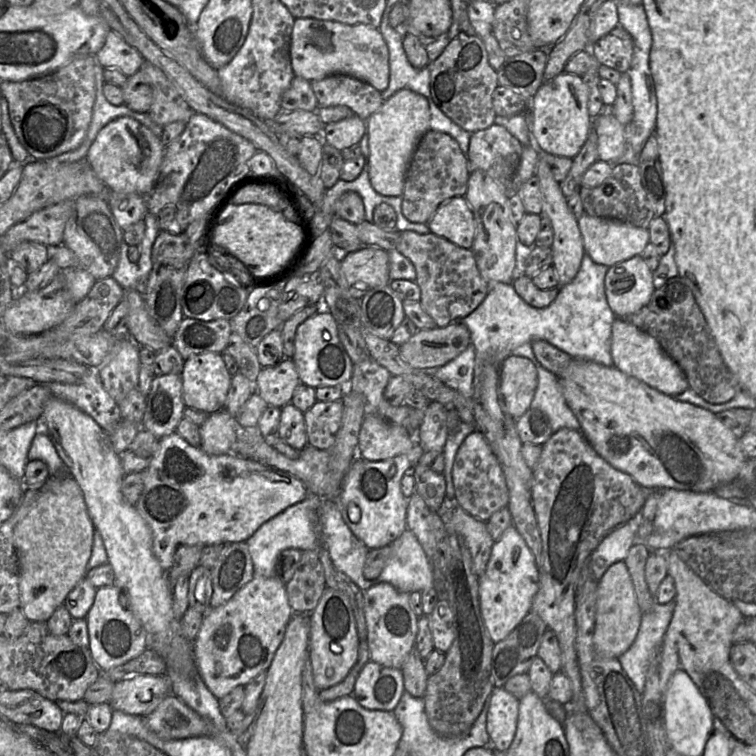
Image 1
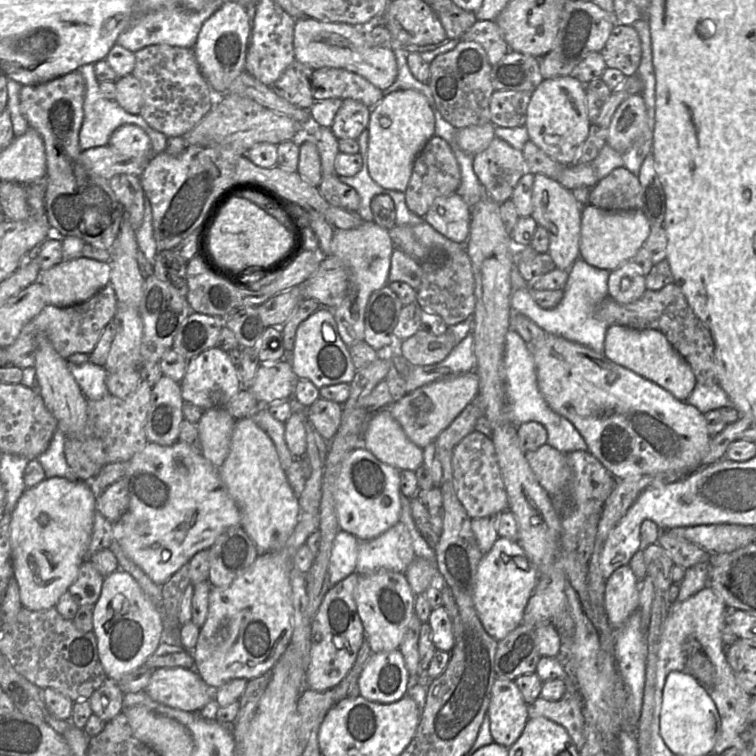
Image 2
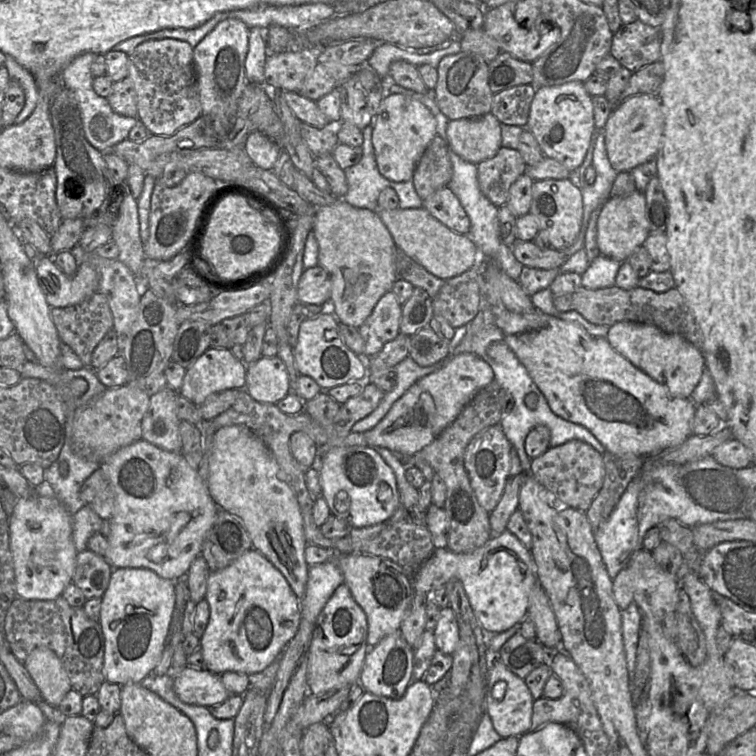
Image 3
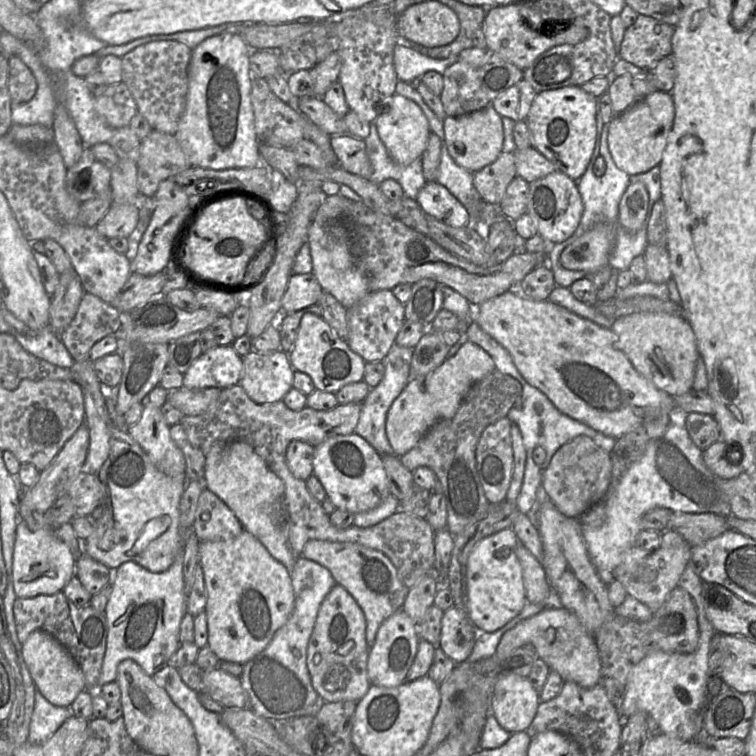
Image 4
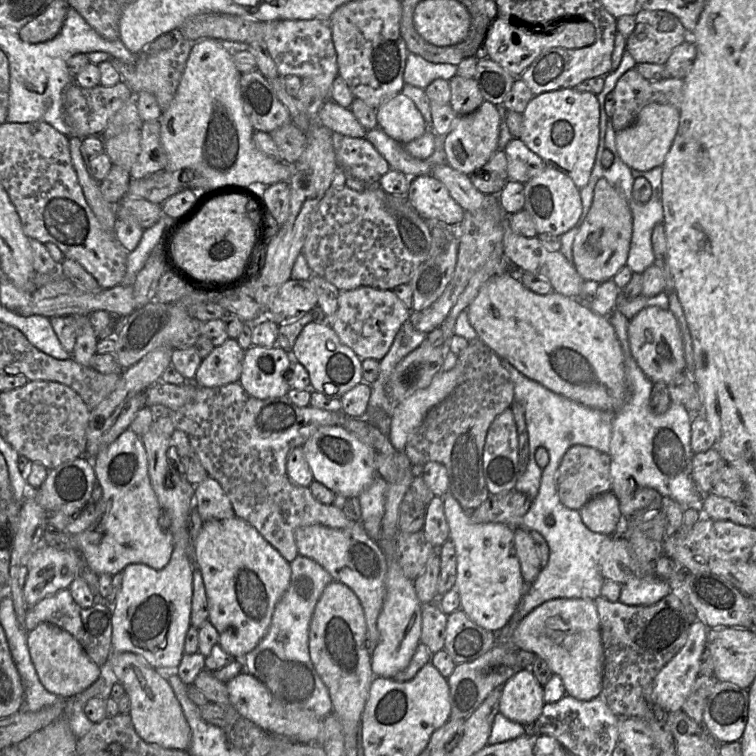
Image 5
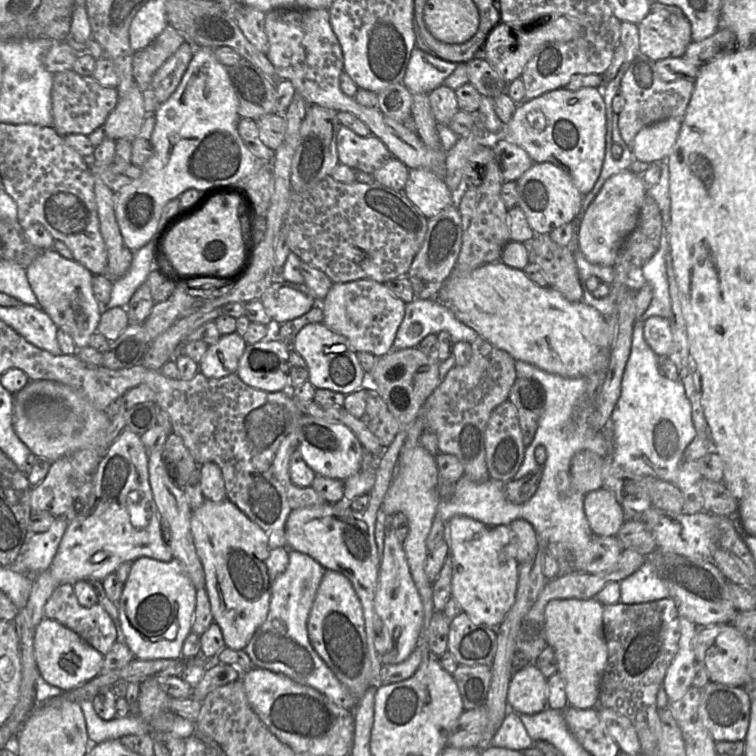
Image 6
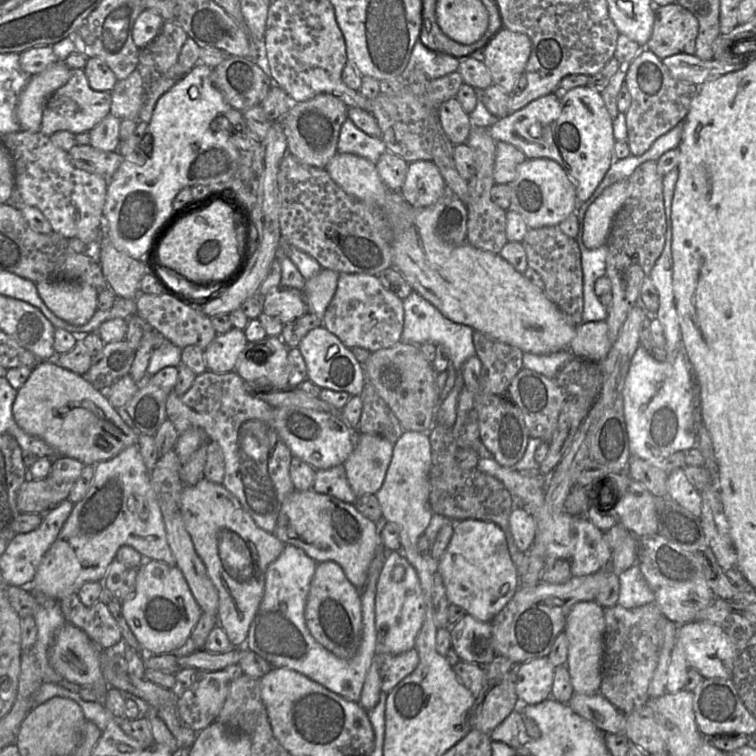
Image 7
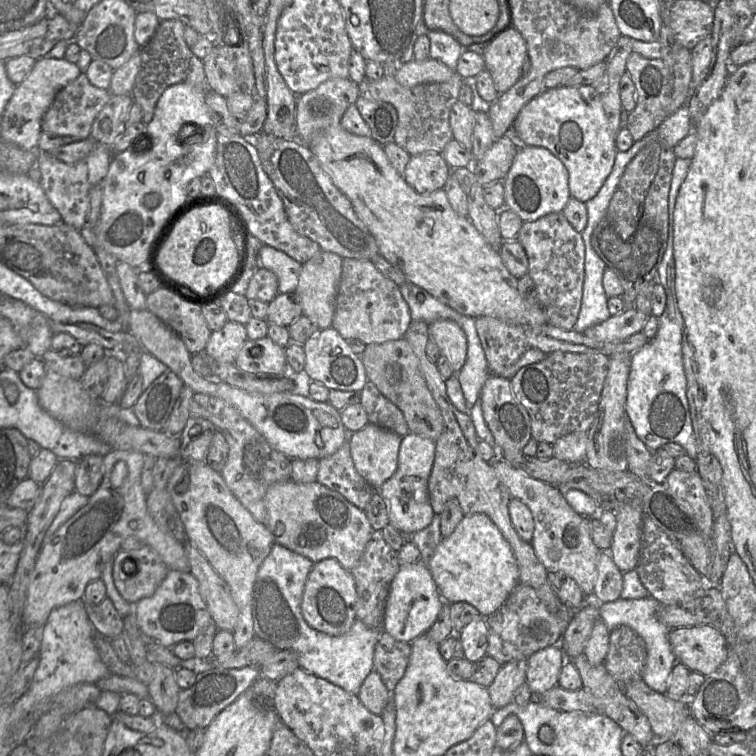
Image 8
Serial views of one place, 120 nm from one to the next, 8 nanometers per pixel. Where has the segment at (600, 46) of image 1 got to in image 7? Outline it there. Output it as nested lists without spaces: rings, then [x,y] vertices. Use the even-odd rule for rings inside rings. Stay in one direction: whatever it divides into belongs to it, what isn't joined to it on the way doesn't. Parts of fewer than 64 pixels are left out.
[[[675,2],[659,6],[646,47],[660,59],[677,53],[695,54],[698,32],[699,22],[691,11]]]

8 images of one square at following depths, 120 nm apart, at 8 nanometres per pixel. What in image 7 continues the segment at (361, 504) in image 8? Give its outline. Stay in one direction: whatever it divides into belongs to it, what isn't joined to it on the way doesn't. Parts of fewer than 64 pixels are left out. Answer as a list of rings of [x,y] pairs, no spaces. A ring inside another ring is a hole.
[[[344,464],[328,469],[316,470],[312,488],[320,494],[327,494],[339,500],[354,504],[357,500],[347,480]]]

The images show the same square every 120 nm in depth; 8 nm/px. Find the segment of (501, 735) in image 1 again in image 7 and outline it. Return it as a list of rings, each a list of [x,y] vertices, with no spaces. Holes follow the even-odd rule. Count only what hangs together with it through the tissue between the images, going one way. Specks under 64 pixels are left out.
[[[596,600],[578,602],[572,606],[563,629],[568,640],[565,663],[574,693],[593,695],[599,692],[604,655],[605,608]],[[547,656],[519,664],[515,670],[515,690],[518,700],[527,705],[551,697],[555,667]]]

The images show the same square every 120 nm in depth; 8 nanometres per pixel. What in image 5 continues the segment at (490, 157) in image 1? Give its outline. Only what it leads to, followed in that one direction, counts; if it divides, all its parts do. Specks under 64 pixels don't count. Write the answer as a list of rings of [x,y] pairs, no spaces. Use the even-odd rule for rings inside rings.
[[[498,149],[484,166],[468,176],[472,184],[482,193],[499,194],[509,180],[505,151]]]

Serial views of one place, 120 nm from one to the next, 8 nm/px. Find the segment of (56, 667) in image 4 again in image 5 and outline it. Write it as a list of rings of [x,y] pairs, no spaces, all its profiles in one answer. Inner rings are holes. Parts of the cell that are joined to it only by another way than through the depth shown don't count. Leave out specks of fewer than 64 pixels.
[[[42,622],[27,632],[26,640],[32,663],[47,691],[68,699],[86,690],[99,678],[101,667],[90,659],[80,643],[66,630]]]

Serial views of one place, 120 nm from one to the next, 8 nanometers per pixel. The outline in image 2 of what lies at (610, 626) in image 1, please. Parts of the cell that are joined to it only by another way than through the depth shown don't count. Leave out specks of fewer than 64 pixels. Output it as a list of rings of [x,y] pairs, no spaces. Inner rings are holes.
[[[629,565],[617,568],[605,581],[604,606],[614,629],[622,626],[639,609],[639,585]]]

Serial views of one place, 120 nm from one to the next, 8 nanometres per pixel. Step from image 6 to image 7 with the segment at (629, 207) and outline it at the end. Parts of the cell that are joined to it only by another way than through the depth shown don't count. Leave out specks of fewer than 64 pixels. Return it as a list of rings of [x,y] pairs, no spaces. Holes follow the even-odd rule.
[[[621,180],[605,188],[589,206],[583,226],[583,243],[587,248],[606,244],[614,219],[629,196],[629,180]]]

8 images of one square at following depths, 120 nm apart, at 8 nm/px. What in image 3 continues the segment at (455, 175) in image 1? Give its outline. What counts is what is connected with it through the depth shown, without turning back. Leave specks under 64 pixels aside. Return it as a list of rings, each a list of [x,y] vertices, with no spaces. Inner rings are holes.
[[[436,135],[416,165],[412,176],[414,188],[424,201],[435,191],[447,186],[451,178],[452,163],[446,145]]]

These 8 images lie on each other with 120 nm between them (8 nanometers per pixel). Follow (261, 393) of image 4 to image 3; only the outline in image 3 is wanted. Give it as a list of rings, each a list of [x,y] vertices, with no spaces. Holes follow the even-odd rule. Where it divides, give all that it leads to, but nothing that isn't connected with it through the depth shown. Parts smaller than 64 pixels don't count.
[[[260,357],[246,365],[245,389],[261,403],[276,404],[290,392],[289,375],[280,357]]]

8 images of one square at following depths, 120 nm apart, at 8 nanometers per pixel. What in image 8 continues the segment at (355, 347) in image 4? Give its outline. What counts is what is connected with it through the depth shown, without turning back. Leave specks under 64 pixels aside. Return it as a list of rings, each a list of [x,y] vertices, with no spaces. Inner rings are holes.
[[[343,260],[331,327],[345,340],[358,339],[369,345],[401,339],[411,321],[410,310],[400,287],[381,274],[371,260]]]

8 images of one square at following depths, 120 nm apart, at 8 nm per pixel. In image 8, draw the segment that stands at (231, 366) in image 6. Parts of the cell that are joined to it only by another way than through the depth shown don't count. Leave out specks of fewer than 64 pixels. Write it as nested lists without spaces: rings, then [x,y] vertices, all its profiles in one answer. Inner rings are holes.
[[[228,320],[222,329],[212,331],[204,353],[219,362],[235,363],[247,339],[246,325]]]

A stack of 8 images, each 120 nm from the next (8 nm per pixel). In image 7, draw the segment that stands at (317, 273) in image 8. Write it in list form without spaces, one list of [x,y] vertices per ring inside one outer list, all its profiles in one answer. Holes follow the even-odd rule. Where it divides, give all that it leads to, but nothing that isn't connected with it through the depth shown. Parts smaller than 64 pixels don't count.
[[[322,268],[314,277],[305,281],[303,291],[306,294],[309,313],[313,313],[321,320],[332,300],[338,283],[339,272]]]

